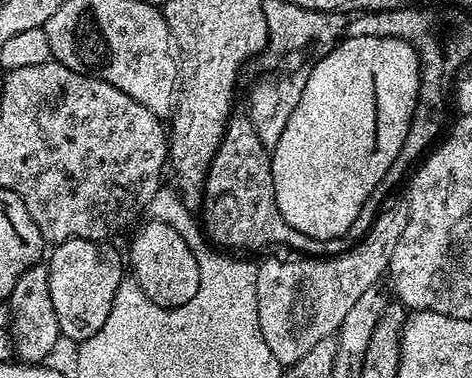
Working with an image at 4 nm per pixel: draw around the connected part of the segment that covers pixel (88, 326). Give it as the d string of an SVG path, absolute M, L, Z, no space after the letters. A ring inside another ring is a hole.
M70 238L59 242L48 259L48 288L52 296L52 308L56 312L58 332L63 339L71 338L74 344L88 340L100 332L108 312L112 312L112 300L116 300L116 288L124 277L124 258L109 241L93 242L83 238Z

